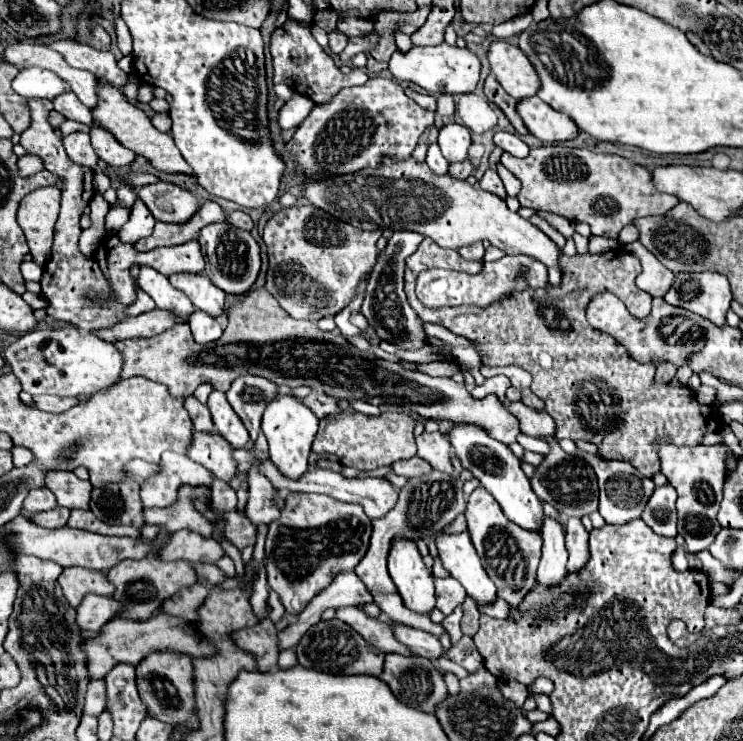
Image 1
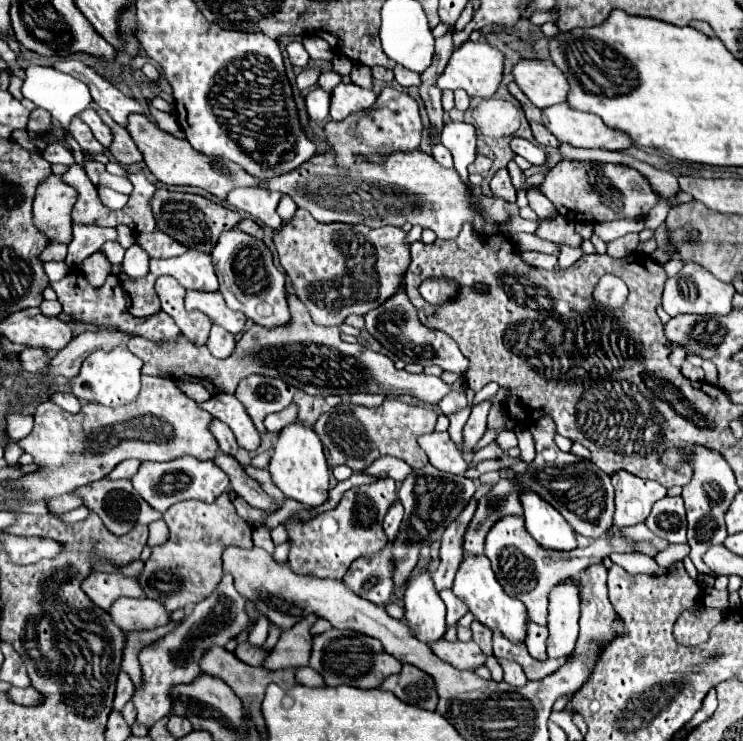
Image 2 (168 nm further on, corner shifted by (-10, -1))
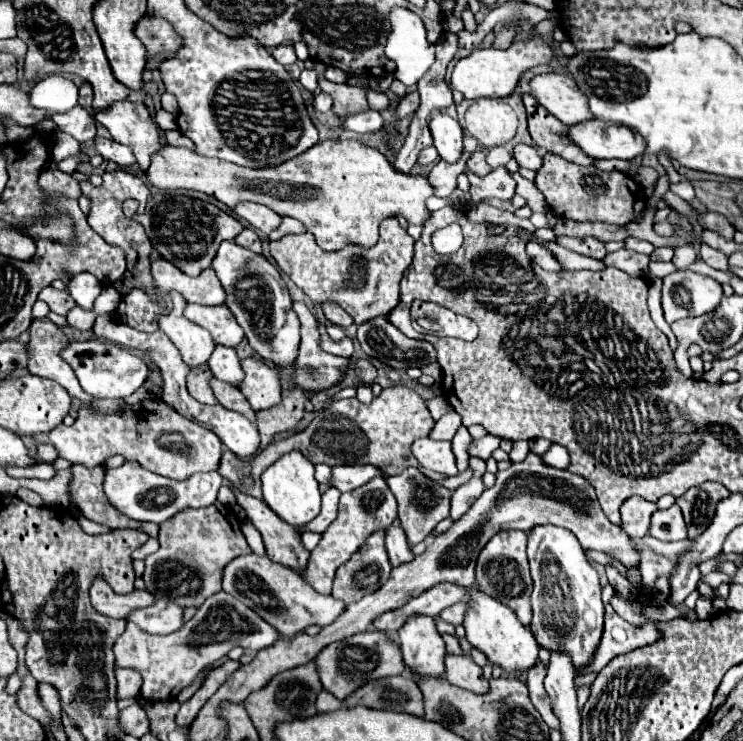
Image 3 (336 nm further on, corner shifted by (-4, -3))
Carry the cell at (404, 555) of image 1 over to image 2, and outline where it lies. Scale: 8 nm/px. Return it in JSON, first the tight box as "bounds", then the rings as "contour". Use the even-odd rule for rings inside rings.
{"bounds":[404,572,446,644],"contour":[[[416,572],[408,580],[404,596],[406,620],[412,634],[424,644],[438,642],[446,632],[446,608],[434,588],[430,572]]]}

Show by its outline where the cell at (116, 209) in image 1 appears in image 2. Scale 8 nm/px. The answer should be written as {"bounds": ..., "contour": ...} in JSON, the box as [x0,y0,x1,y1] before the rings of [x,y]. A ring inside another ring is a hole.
{"bounds":[116,226,136,250],"contour":[[[118,226],[116,232],[118,232],[118,244],[120,244],[124,250],[128,250],[128,248],[136,242],[136,236],[134,236],[134,232],[132,232],[128,226]]]}

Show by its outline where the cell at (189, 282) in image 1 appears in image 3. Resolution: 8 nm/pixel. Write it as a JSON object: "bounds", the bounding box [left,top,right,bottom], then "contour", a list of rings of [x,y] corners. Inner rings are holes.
{"bounds":[184,304,242,346],"contour":[[[186,304],[184,316],[202,328],[206,328],[216,344],[236,346],[242,340],[242,328],[230,314],[228,306],[202,306],[202,304]]]}

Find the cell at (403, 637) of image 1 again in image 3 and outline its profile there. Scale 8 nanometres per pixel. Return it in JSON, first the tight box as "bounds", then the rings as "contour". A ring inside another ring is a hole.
{"bounds":[446,654,488,692],"contour":[[[446,654],[446,680],[454,686],[480,692],[488,690],[488,682],[482,676],[482,668],[468,656],[468,654]]]}

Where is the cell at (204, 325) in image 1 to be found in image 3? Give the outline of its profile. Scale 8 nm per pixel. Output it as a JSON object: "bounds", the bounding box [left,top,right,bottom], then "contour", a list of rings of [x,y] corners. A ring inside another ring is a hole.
{"bounds":[208,346,242,386],"contour":[[[214,346],[214,352],[208,360],[208,366],[212,370],[212,374],[224,382],[230,382],[232,386],[238,386],[238,382],[242,382],[242,368],[240,368],[240,360],[234,352],[234,348],[230,346]]]}

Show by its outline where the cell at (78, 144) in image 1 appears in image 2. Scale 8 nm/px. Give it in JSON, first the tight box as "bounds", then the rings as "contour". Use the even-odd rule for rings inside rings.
{"bounds":[68,116,104,154],"contour":[[[74,116],[74,118],[72,118],[72,122],[70,122],[70,126],[68,126],[68,132],[76,138],[76,142],[78,142],[84,150],[88,150],[88,152],[92,152],[92,154],[102,154],[102,150],[104,150],[102,144],[92,136],[88,124],[84,124],[84,122],[80,120],[80,116]]]}

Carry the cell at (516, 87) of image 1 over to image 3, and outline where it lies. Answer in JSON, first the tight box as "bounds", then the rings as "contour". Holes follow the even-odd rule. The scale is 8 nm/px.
{"bounds":[530,74,592,124],"contour":[[[538,74],[530,80],[530,90],[538,104],[564,124],[592,118],[590,110],[586,110],[586,94],[582,94],[576,82],[566,74]]]}

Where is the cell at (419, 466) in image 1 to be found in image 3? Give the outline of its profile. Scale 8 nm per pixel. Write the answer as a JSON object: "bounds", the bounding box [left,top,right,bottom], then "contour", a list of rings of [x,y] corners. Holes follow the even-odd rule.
{"bounds":[332,464,388,492],"contour":[[[366,464],[366,466],[334,466],[332,476],[334,476],[332,486],[336,486],[340,492],[350,492],[354,488],[360,488],[376,476],[388,478],[378,466],[372,466],[372,464]]]}

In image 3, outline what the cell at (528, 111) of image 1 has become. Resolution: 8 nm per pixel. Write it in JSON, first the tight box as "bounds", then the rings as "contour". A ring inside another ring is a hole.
{"bounds":[566,118,642,160],"contour":[[[596,118],[568,126],[566,136],[592,158],[632,160],[642,154],[642,138],[634,130],[614,126],[612,122],[598,122]]]}

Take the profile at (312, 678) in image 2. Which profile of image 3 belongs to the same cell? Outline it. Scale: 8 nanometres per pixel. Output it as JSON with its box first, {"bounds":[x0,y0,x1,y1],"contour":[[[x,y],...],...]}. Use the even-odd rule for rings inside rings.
{"bounds":[316,690,342,712],"contour":[[[320,690],[318,698],[316,698],[316,710],[330,712],[330,710],[338,710],[338,708],[342,708],[342,702],[338,702],[338,698],[334,698],[328,690]]]}

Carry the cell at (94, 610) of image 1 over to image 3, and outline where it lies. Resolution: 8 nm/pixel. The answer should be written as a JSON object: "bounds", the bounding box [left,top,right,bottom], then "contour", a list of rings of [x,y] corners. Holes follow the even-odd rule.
{"bounds":[128,600,182,634],"contour":[[[156,600],[152,606],[132,610],[128,614],[128,622],[134,622],[140,630],[148,634],[170,634],[178,630],[182,622],[182,608],[168,600]]]}

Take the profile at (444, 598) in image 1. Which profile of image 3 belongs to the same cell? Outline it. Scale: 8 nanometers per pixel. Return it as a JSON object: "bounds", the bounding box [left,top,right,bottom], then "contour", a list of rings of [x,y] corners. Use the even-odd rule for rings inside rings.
{"bounds":[440,604,466,626],"contour":[[[462,604],[448,606],[448,608],[444,608],[444,610],[440,612],[440,618],[442,618],[444,622],[448,622],[448,624],[458,626],[458,624],[462,624],[462,610],[466,610]]]}

